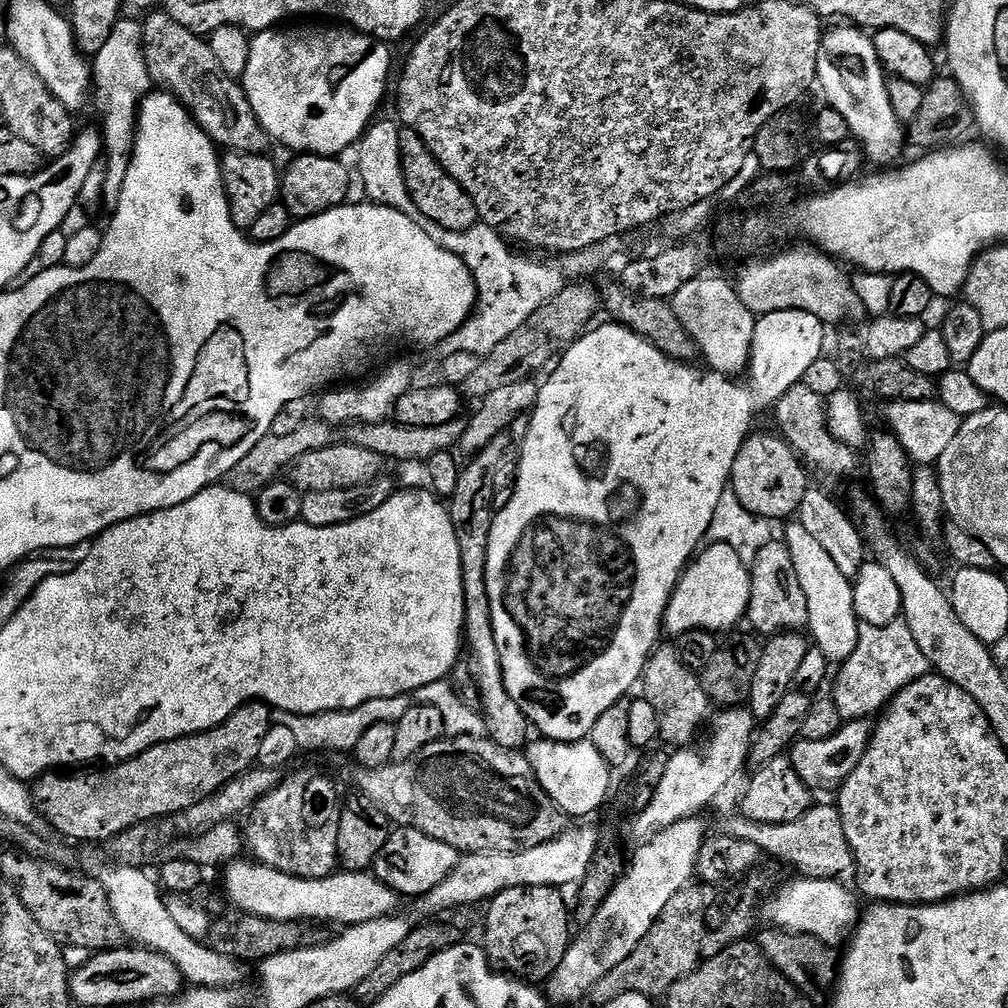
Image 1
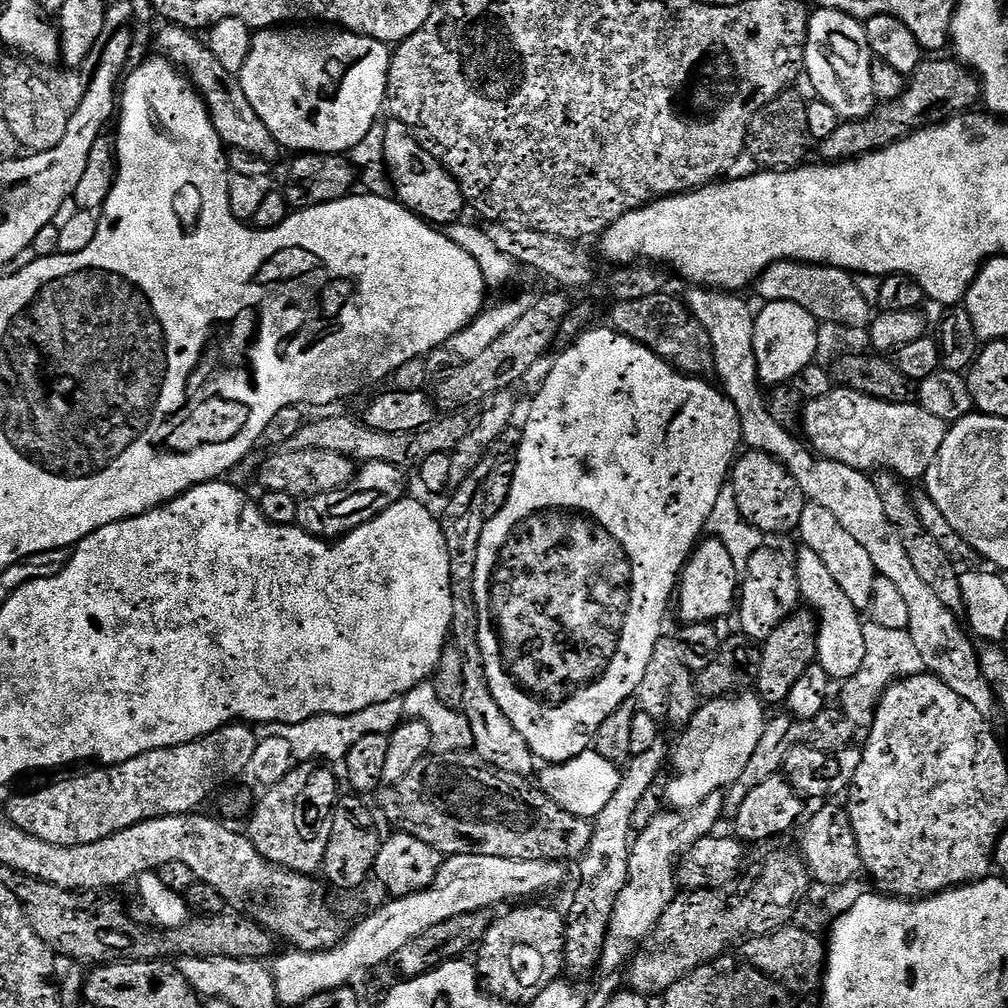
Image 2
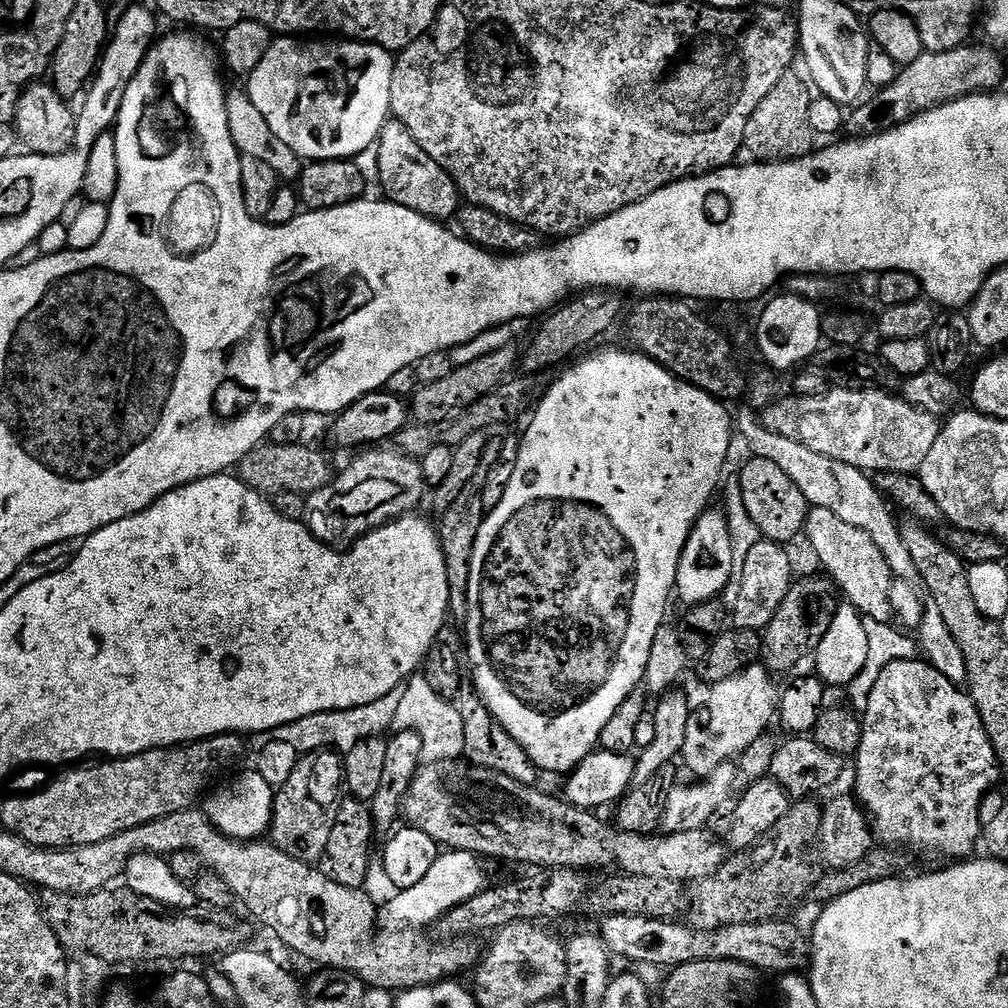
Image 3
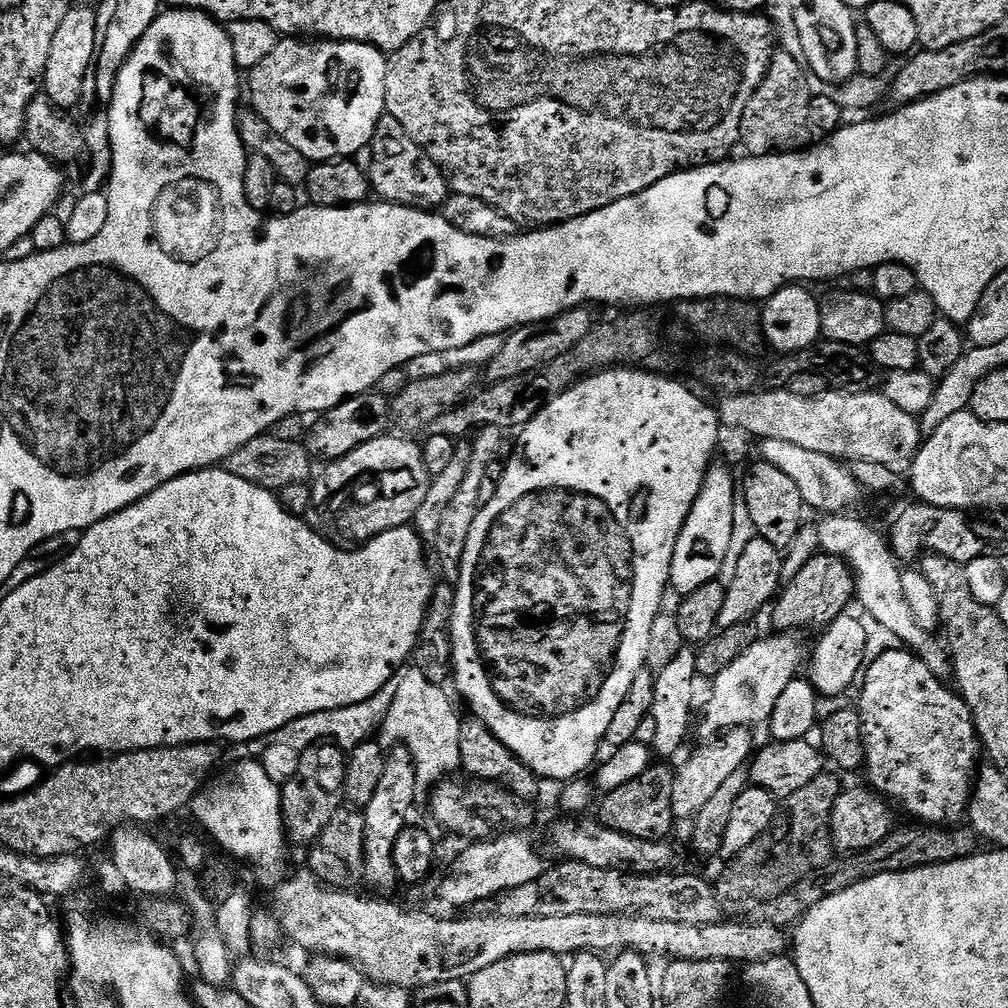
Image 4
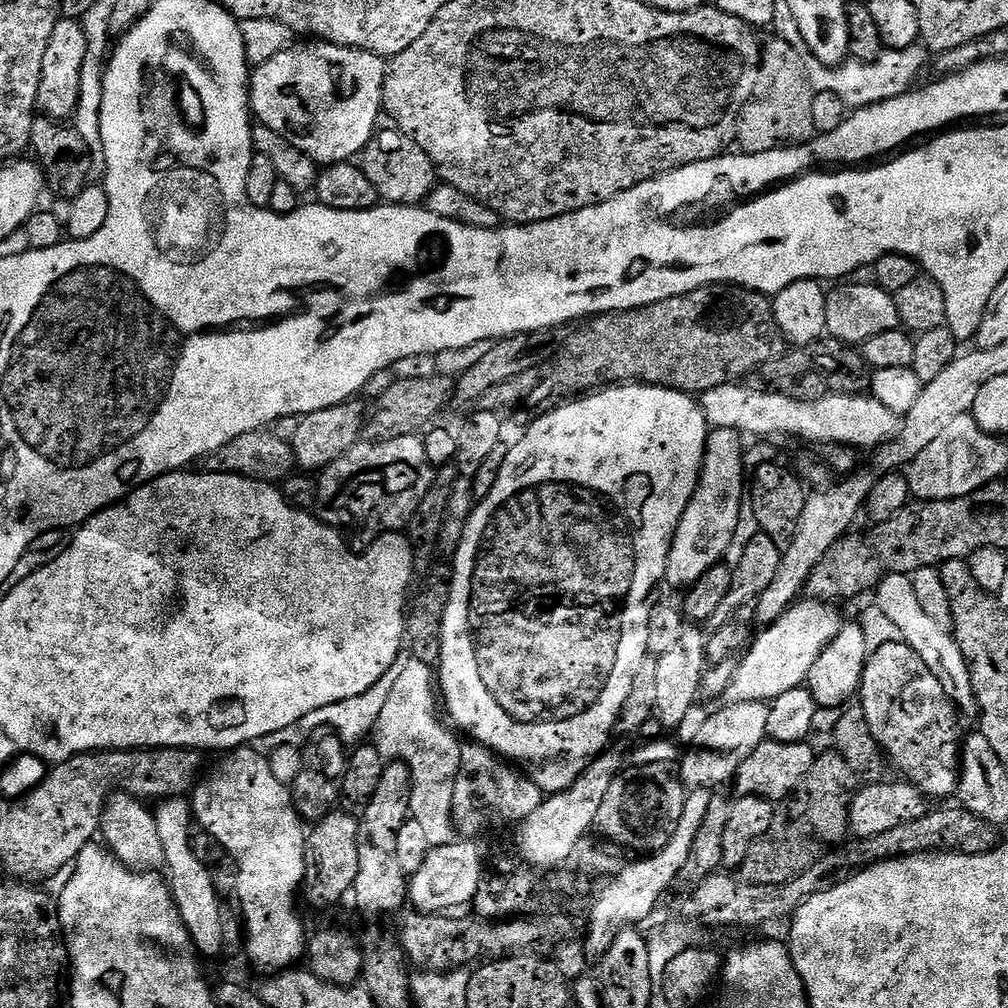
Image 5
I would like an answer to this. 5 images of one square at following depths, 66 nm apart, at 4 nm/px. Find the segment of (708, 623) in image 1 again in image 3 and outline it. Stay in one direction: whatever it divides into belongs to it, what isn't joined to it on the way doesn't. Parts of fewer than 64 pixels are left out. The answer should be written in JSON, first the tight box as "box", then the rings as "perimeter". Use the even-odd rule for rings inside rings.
{"box":[674,510,734,606],"perimeter":[[[705,510],[692,528],[690,538],[682,550],[682,558],[678,562],[678,574],[674,589],[677,597],[685,600],[685,605],[693,606],[717,599],[719,593],[734,580],[734,550],[732,549],[732,531],[728,525],[727,515],[723,511]]]}

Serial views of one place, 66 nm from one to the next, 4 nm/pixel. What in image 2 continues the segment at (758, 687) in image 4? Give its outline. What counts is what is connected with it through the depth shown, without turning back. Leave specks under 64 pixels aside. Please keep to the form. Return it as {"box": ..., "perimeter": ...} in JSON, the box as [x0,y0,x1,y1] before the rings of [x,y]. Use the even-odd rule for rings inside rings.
{"box":[666,690,766,809],"perimeter":[[[752,690],[723,698],[708,698],[697,707],[691,720],[683,725],[681,732],[684,733],[676,748],[674,744],[674,755],[670,760],[672,781],[668,784],[668,792],[666,788],[666,800],[672,803],[669,805],[673,809],[694,809],[710,794],[736,783],[762,738],[766,723],[764,711],[764,701]]]}

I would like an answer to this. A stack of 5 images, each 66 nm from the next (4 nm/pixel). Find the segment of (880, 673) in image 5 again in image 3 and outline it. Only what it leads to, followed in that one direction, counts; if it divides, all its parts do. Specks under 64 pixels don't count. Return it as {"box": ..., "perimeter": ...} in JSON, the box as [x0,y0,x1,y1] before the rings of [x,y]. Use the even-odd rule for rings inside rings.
{"box":[854,659,1002,862],"perimeter":[[[923,659],[895,660],[878,674],[878,682],[874,682],[874,690],[870,690],[868,704],[862,709],[862,727],[860,729],[860,745],[854,757],[856,763],[856,789],[854,795],[860,801],[874,833],[875,839],[884,846],[895,846],[900,850],[907,850],[916,854],[921,852],[932,860],[940,862],[960,862],[971,857],[975,848],[978,848],[980,839],[980,804],[984,797],[993,791],[996,779],[1002,776],[1000,764],[996,760],[996,751],[986,734],[986,726],[974,706],[971,695],[961,690],[953,681],[948,681],[938,670]]]}

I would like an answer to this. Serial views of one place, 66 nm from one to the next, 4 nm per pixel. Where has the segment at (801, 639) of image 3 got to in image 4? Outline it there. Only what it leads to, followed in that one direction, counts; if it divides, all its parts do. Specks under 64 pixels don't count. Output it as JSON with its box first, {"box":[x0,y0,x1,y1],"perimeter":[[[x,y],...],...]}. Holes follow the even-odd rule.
{"box":[771,554,854,634],"perimeter":[[[817,554],[806,562],[806,566],[798,571],[792,581],[783,585],[771,605],[773,629],[788,634],[792,628],[800,628],[803,624],[813,624],[817,630],[823,630],[834,623],[838,617],[849,611],[848,603],[854,600],[854,577],[847,561],[839,556]]]}

